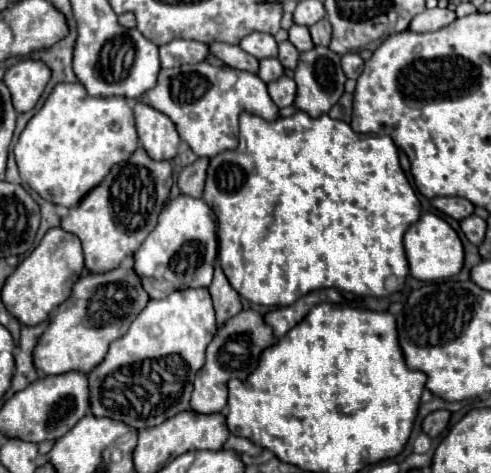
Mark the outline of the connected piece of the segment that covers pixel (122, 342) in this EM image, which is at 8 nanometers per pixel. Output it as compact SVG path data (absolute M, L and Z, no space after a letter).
M186 288L168 294L164 300L150 300L134 318L128 332L110 344L106 358L88 374L90 406L96 416L120 420L138 430L152 428L190 408L190 394L196 372L204 364L204 352L216 334L216 318L208 288Z

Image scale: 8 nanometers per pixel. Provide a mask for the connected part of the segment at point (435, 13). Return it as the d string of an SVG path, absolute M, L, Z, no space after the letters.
M434 8L434 10L424 10L418 16L414 16L410 30L414 32L434 32L444 26L448 26L456 18L456 12L450 8Z

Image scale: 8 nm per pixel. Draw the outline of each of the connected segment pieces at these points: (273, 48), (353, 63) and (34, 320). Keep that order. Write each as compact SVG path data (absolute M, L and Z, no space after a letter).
M252 32L252 34L248 34L240 42L240 48L246 50L248 54L252 54L258 60L276 58L278 56L278 44L276 44L274 36L272 34L264 34L264 32Z
M344 54L342 56L342 70L346 74L346 78L358 78L360 72L364 68L364 60L358 54Z
M50 228L40 244L18 264L18 268L8 276L2 300L12 316L16 316L22 324L34 326L48 318L48 314L58 308L68 296L84 270L84 254L82 244L76 234L66 232L62 228Z

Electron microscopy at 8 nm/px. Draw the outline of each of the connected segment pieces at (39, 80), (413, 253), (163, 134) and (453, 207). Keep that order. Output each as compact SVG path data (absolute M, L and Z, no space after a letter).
M20 60L10 66L4 74L4 84L12 94L12 104L16 112L28 112L36 106L46 84L50 80L48 68L40 60Z
M432 212L422 214L420 220L408 228L408 232L404 234L404 248L410 264L410 274L418 280L450 278L458 274L464 264L464 246L456 230L446 220L442 220Z
M142 100L136 102L134 116L140 144L148 152L148 156L152 156L154 160L172 160L178 154L180 144L174 122Z
M450 196L450 198L434 198L432 206L438 208L440 212L448 214L454 220L464 220L470 214L474 214L474 204L470 200L464 200L460 196Z

